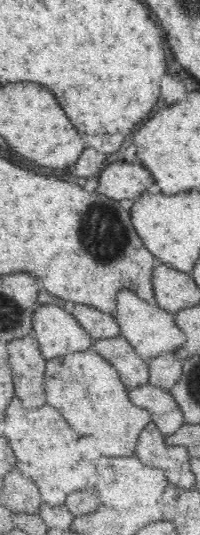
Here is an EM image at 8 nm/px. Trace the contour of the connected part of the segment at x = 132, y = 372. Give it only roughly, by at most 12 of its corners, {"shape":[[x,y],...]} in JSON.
{"shape":[[122,335],[95,351],[128,389],[149,382],[147,361]]}

